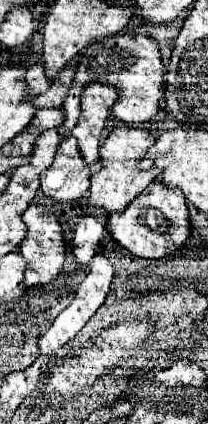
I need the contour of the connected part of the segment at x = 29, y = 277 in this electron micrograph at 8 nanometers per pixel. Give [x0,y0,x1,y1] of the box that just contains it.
[19,204,65,286]

